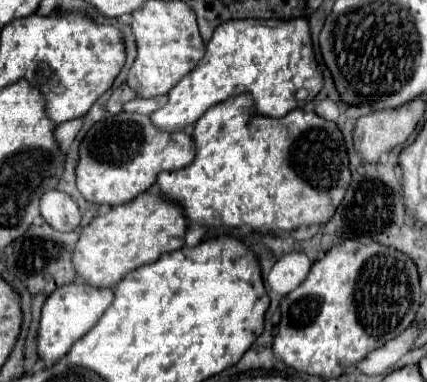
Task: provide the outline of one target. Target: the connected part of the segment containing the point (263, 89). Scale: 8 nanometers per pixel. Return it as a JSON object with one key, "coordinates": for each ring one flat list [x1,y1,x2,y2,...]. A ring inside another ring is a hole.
{"coordinates":[[295,18,295,20,229,20,221,24,213,38,207,42,207,50,203,60,187,74,179,84,169,92,169,102,159,108,155,114,151,114,151,120,157,128,175,132,183,130,187,126,193,126,211,106,239,96,243,92,251,94,255,100,255,110,263,116,281,118,287,112,295,108,303,108,309,104,323,88,323,72,319,70,313,42,311,42,311,26,307,18]]}

